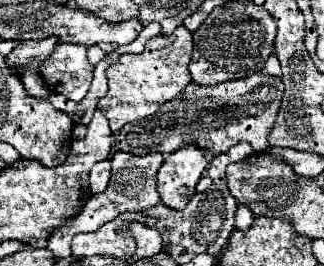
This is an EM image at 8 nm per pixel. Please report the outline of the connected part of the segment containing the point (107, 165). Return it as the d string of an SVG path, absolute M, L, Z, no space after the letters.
M103 160L99 162L97 166L93 166L89 178L91 178L91 192L93 194L99 194L101 190L107 188L107 182L109 182L109 170L111 170L111 162L109 160Z

